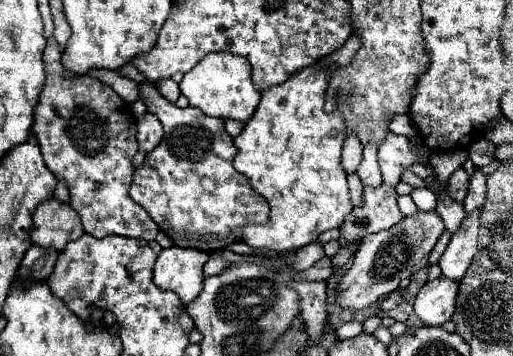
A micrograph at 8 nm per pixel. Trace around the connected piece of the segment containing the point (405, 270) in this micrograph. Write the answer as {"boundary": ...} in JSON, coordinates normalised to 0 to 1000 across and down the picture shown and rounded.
{"boundary":[[[817,593],[801,610],[789,610],[774,638],[762,638],[758,649],[715,660],[688,722],[688,744],[669,767],[653,806],[653,851],[661,851],[669,868],[700,874],[723,862],[750,829],[778,812],[789,784],[836,744],[836,711],[844,705],[864,643],[867,632],[856,604]]]}

